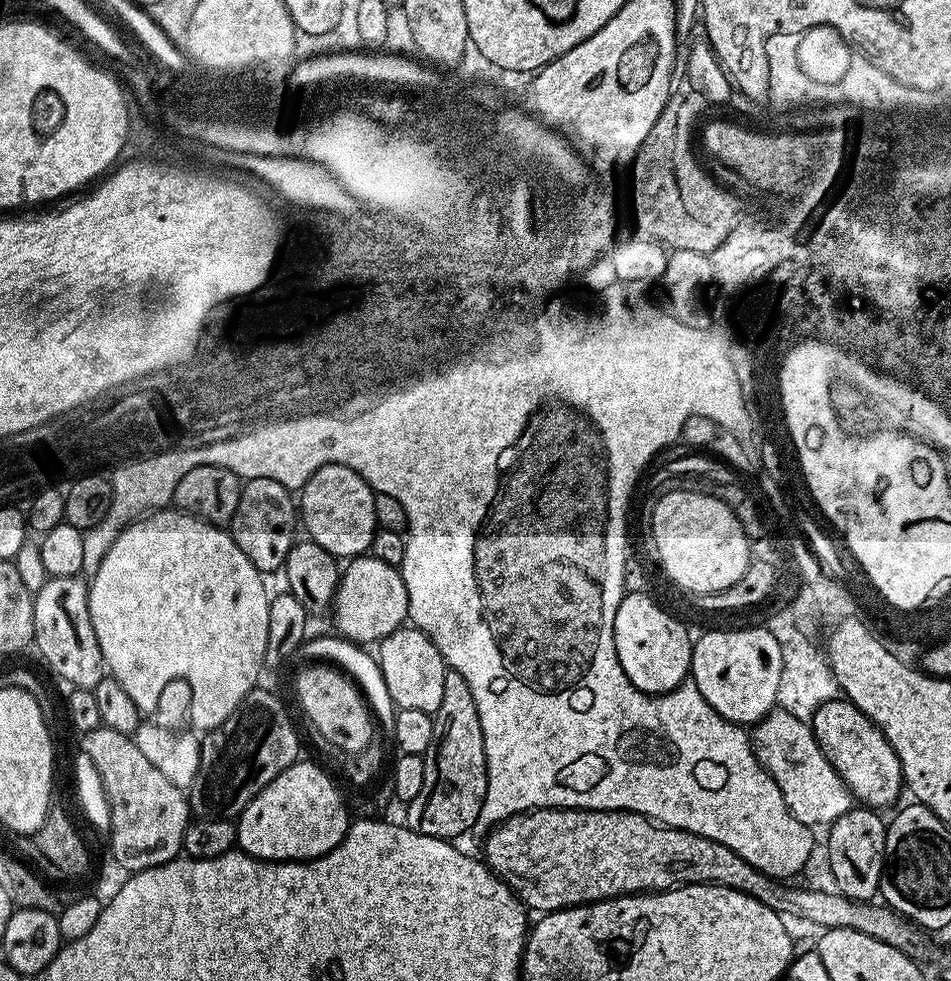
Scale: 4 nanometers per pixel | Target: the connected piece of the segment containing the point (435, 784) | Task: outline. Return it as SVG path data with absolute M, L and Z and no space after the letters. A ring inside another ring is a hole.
M451 670L444 673L442 706L438 706L432 716L432 744L423 753L423 758L426 778L422 781L418 798L407 805L407 827L423 836L455 841L455 836L476 828L488 785L482 726L474 698L470 694L470 686L466 686L462 674Z

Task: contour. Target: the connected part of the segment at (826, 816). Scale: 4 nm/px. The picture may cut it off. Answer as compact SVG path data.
M781 710L767 712L751 729L750 739L752 741L752 752L758 758L760 765L766 769L778 782L782 794L786 798L786 806L798 822L809 826L824 824L831 826L842 814L846 814L854 807L852 791L844 784L844 779L834 770L834 766L826 758L826 754L820 749L816 736L807 723L794 718Z

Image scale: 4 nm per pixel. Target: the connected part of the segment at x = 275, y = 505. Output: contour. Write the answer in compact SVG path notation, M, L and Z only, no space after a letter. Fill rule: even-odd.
M274 478L244 480L238 498L238 510L232 515L230 531L238 550L254 562L261 574L279 573L293 544L298 539L298 504L293 493Z

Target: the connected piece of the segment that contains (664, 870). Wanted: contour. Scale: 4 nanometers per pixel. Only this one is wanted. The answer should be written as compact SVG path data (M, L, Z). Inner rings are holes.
M533 808L531 812L502 821L485 836L488 837L484 840L484 863L515 892L525 909L532 911L533 908L536 914L592 904L595 900L611 900L614 896L665 892L668 888L681 888L683 884L717 884L752 896L775 912L789 912L800 920L821 924L819 927L824 930L845 928L858 930L858 934L870 934L870 938L878 938L878 942L886 942L886 946L894 946L903 953L909 951L908 944L918 943L922 935L917 925L883 902L852 900L835 890L811 892L808 888L784 888L788 886L781 886L779 881L747 864L737 852L730 850L730 846L722 846L722 842L702 838L681 828L657 826L637 812L603 812L601 808Z

